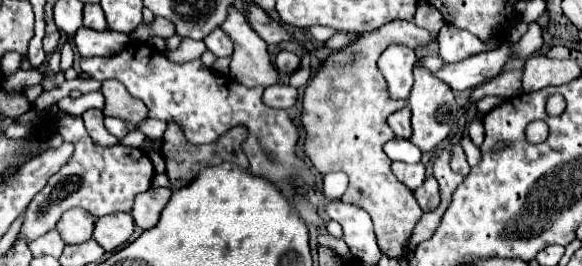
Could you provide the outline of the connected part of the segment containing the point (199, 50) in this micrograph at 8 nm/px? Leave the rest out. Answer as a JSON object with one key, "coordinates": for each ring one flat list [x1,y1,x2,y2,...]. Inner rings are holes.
{"coordinates":[[183,39,181,45,175,49,175,51,169,51,167,57,171,61,177,61,177,63,185,63,185,61,191,61,191,59,197,59,203,55,205,51,205,43,203,41,191,41,191,39]]}

